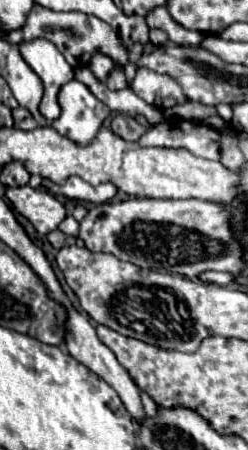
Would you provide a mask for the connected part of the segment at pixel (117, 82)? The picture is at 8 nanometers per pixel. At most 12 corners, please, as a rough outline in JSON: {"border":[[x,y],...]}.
{"border":[[115,68],[107,78],[113,90],[127,88],[123,68]]}

